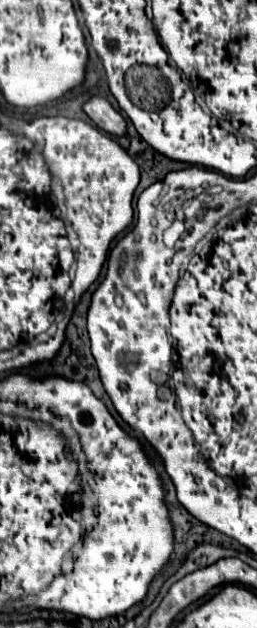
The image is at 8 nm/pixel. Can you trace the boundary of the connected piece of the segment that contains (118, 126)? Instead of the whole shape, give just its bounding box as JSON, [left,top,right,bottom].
[82,96,126,136]

